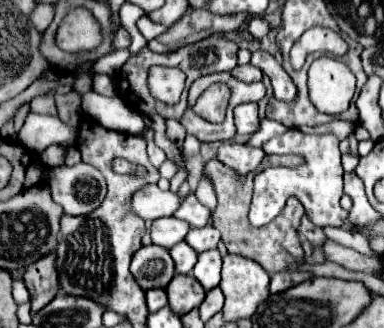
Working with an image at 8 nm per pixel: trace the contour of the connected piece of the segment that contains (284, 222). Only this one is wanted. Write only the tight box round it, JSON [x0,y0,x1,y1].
[206,160,304,274]

